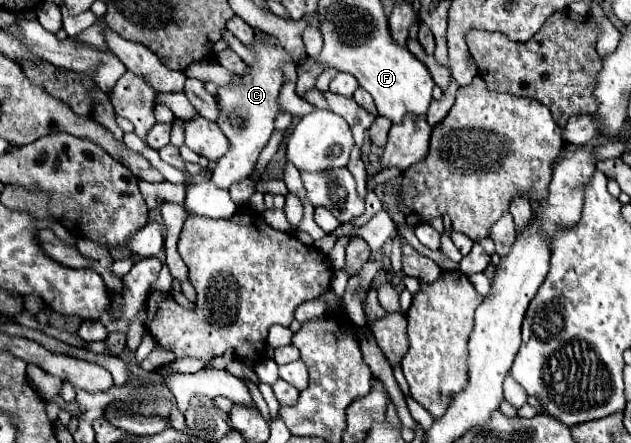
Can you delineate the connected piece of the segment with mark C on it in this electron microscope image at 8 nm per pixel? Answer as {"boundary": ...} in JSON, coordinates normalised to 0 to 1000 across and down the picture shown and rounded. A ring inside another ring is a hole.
{"boundary":[[[404,74],[395,111],[404,120],[404,138],[391,147],[395,160],[388,169],[369,169],[369,196],[347,196],[341,214],[350,246],[341,278],[347,278],[347,291],[363,314],[360,345],[344,363],[334,391],[334,409],[344,422],[366,422],[366,413],[376,413],[379,404],[398,395],[410,345],[417,341],[436,291],[436,264],[445,251],[439,233],[445,192],[452,183],[445,147],[461,142],[461,129],[433,79],[423,79],[420,88],[420,74]]]}

